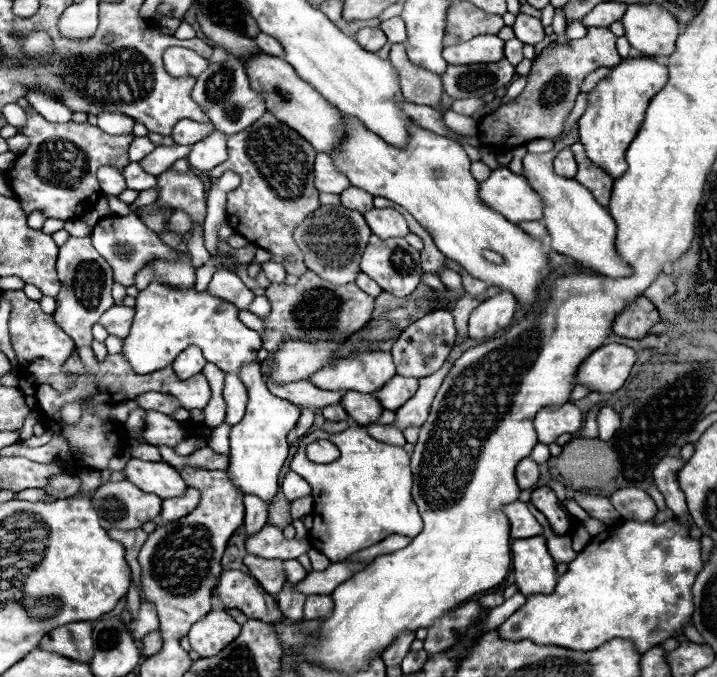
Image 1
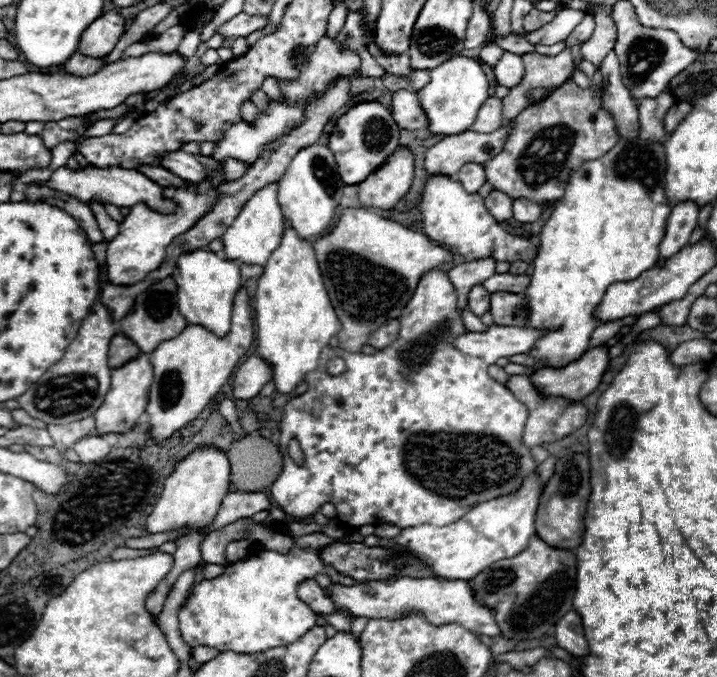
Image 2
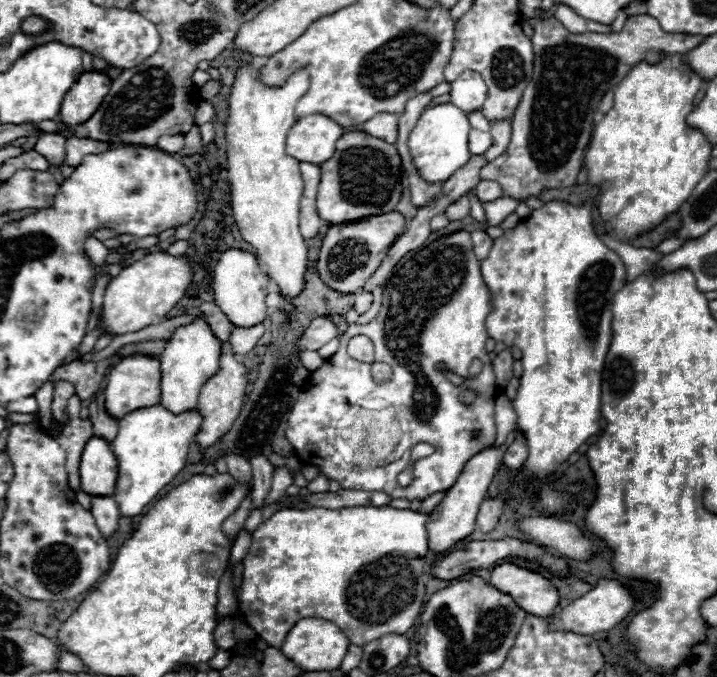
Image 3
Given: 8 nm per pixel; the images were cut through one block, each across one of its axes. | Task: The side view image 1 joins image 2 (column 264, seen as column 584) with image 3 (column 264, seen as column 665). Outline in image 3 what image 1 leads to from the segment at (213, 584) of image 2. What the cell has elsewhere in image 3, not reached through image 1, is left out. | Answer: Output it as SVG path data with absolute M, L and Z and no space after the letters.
M364 506L364 508L336 508L336 510L328 510L328 508L308 508L308 510L278 510L274 512L272 518L268 518L266 522L262 522L258 526L258 530L252 534L252 546L242 562L242 584L240 590L236 592L238 598L238 614L240 618L256 630L256 634L268 642L274 648L280 648L288 630L294 626L294 622L302 620L302 618L322 618L322 620L330 620L336 626L340 626L340 630L348 636L348 640L356 646L364 646L376 638L382 638L384 634L404 634L408 632L410 626L414 626L416 618L422 614L424 608L424 596L426 596L426 582L430 580L430 576L424 572L424 564L426 564L426 552L428 552L428 532L426 532L426 522L428 522L428 514L422 512L412 512L412 510L398 510L398 508L390 508L390 506Z

